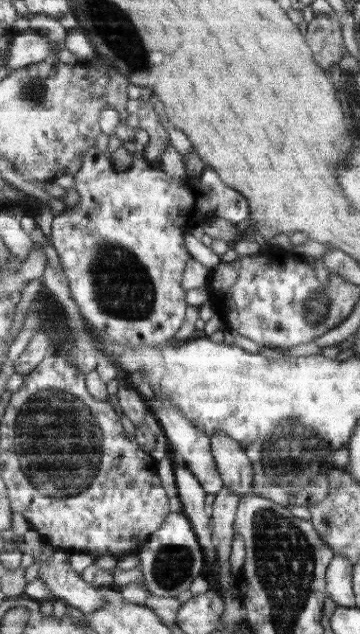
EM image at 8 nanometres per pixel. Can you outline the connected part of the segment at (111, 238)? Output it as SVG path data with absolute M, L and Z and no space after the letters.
M97 145L92 146L91 149L88 150L87 160L84 162L83 169L75 175L76 189L82 198L74 208L67 208L64 214L55 218L53 233L52 236L50 236L50 240L57 248L61 257L61 263L70 280L72 297L79 304L80 312L85 317L89 326L92 326L101 334L108 335L118 343L144 343L162 346L162 344L166 344L166 342L168 343L170 340L176 339L180 330L184 329L184 322L187 322L189 310L191 309L189 290L186 290L186 286L184 286L184 274L186 274L186 270L188 270L188 262L190 262L190 258L194 258L193 253L188 249L188 243L186 242L186 237L190 232L190 228L217 217L227 219L237 225L240 222L244 222L244 220L250 219L253 209L251 201L246 197L246 194L229 186L222 178L222 175L214 168L208 168L206 173L199 177L188 174L186 177L182 177L182 179L172 179L172 177L163 172L160 167L156 166L156 163L143 158L142 152L138 152L134 155L135 160L133 165L126 171L118 172L116 166L114 166L113 159L110 158L109 151L101 152Z

